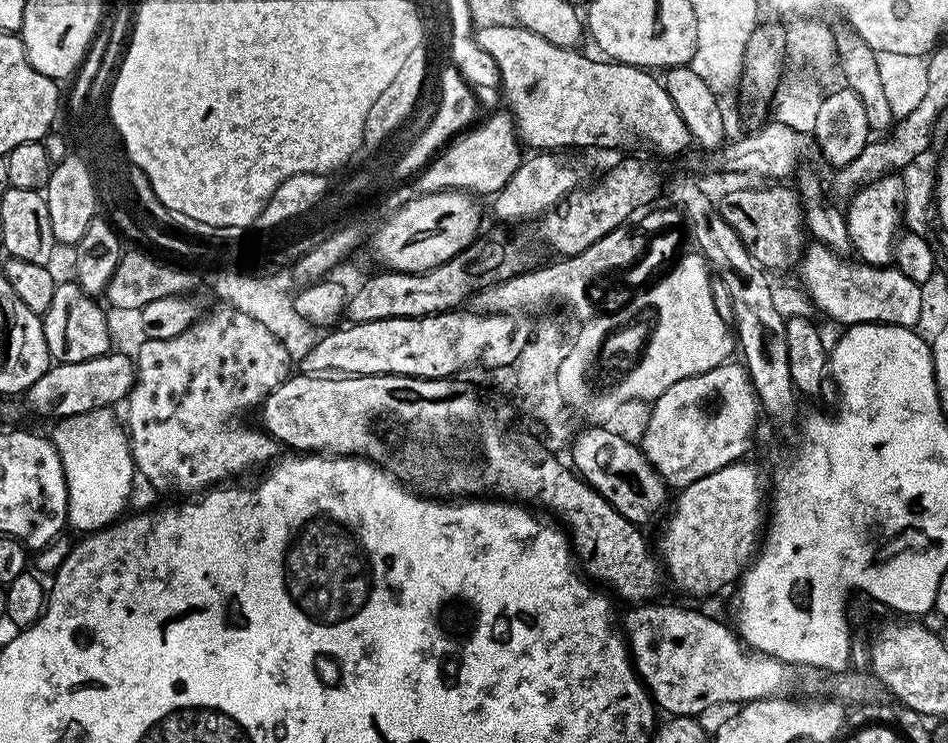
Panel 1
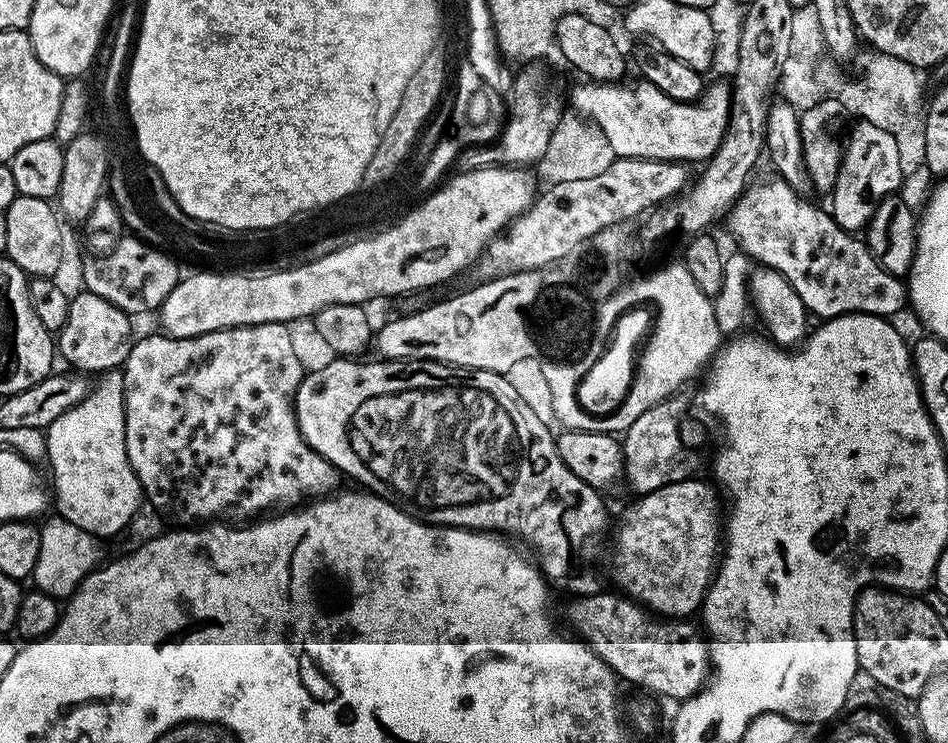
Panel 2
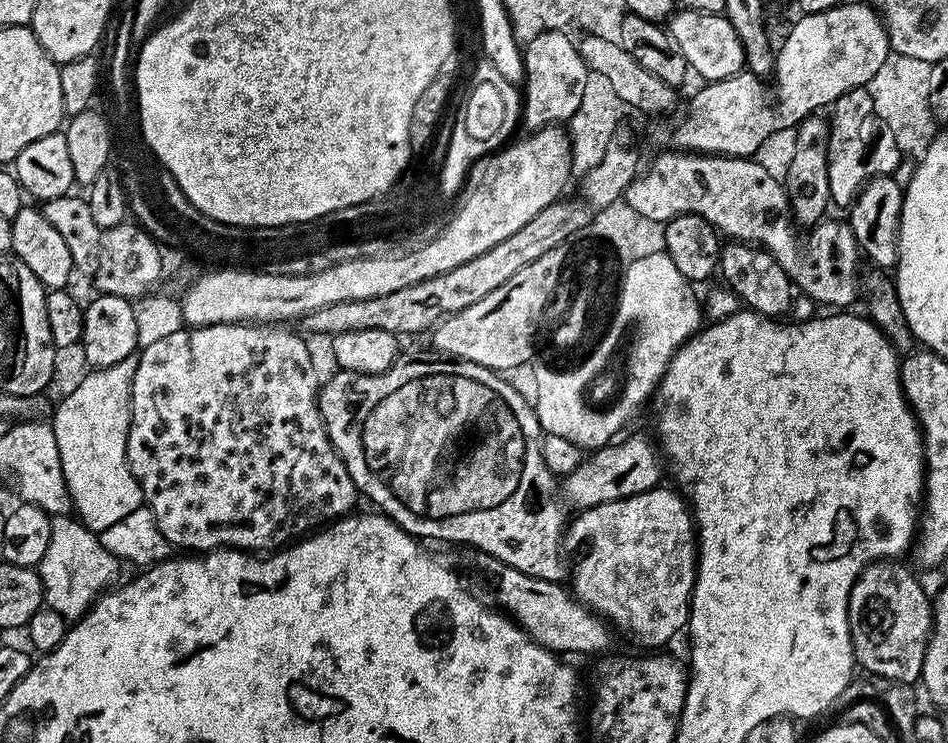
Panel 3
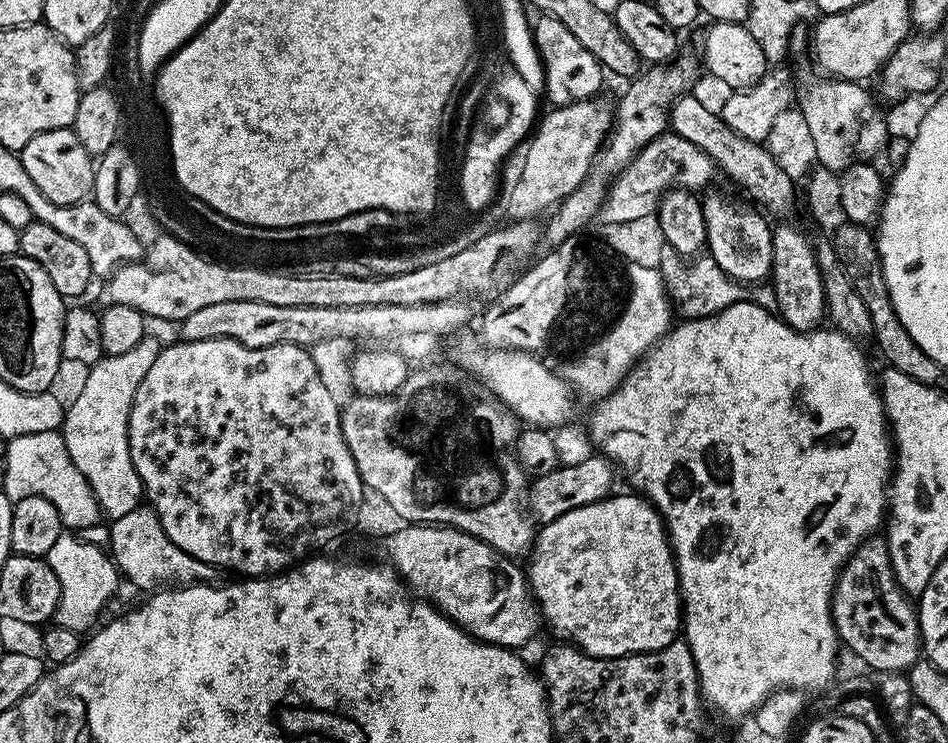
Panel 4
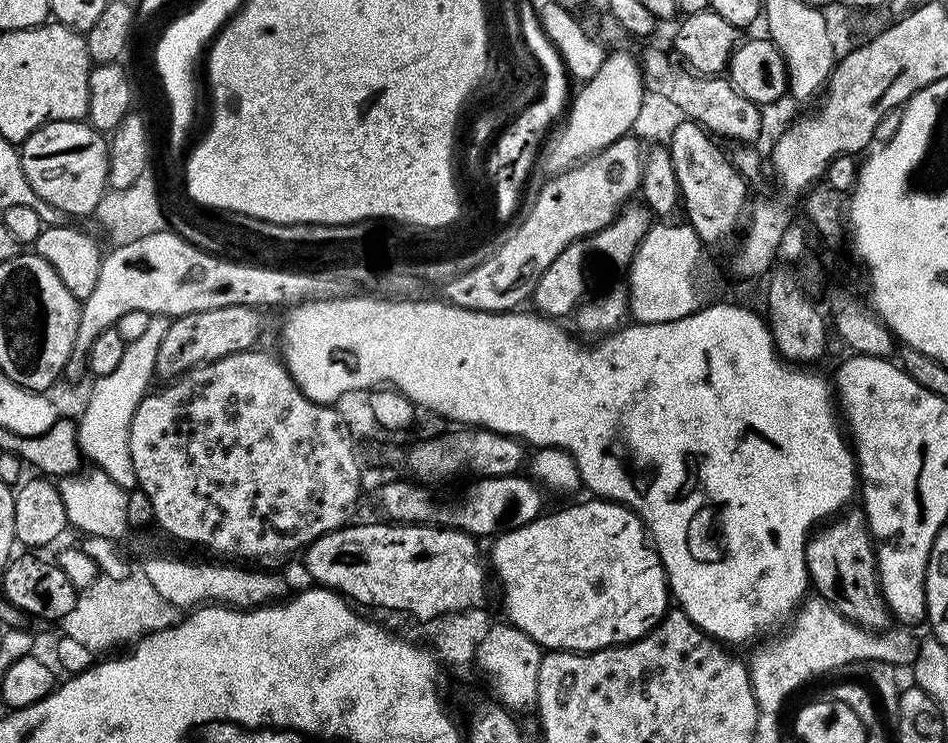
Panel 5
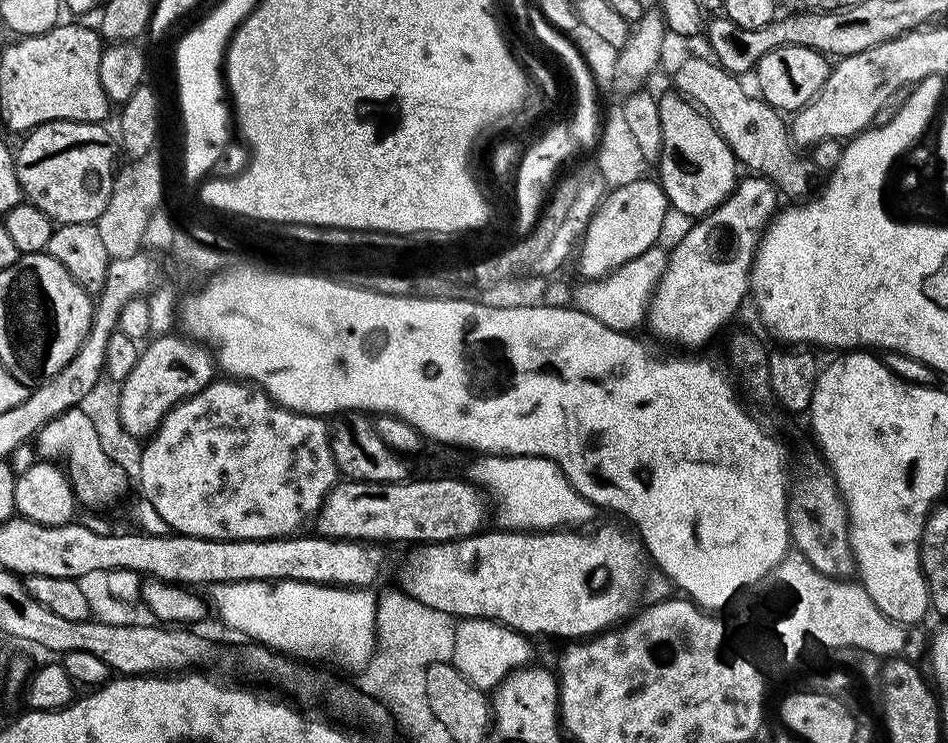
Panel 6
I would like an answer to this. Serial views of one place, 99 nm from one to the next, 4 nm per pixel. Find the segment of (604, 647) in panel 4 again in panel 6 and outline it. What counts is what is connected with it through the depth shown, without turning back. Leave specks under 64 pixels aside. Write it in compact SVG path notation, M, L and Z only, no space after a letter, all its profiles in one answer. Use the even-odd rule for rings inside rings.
M597 523L591 530L553 530L550 532L518 532L515 530L495 530L496 532L488 532L489 530L481 530L476 533L475 536L466 536L462 540L451 540L445 544L425 544L417 547L404 560L404 565L400 568L400 584L399 587L403 593L408 595L410 598L417 599L418 602L424 603L428 607L433 607L434 610L445 611L446 614L455 618L471 618L476 617L478 619L495 620L500 624L504 624L506 627L513 628L515 631L524 633L529 638L536 638L536 636L557 636L558 639L564 640L563 642L575 642L585 638L591 638L613 626L619 625L621 622L629 619L641 607L642 601L640 601L640 595L643 597L646 592L646 579L644 580L644 560L646 564L646 553L644 551L643 544L640 543L639 539L627 527L619 528L616 524L600 524Z

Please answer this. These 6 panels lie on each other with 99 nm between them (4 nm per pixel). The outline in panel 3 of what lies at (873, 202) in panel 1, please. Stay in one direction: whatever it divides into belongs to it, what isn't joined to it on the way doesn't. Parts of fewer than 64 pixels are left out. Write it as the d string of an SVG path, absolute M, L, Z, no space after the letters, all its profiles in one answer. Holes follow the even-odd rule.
M867 87L855 88L837 98L831 105L828 125L828 173L830 174L830 198L835 207L847 210L869 180L876 176L891 176L897 170L902 155L895 145L890 127L875 112L874 102Z

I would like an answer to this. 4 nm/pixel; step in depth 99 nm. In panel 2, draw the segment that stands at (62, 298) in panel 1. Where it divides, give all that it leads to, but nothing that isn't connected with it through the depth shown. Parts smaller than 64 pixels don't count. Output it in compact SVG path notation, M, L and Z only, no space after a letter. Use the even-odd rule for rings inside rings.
M80 290L77 296L71 297L66 322L58 333L58 352L66 358L70 369L85 374L103 374L119 369L126 362L133 343L129 313L87 290Z

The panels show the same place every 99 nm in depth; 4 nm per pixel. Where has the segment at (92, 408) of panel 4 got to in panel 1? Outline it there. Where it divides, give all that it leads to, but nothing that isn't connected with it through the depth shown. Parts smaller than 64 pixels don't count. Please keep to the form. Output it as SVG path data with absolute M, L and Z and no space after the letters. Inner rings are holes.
M96 408L86 414L63 417L50 434L66 474L67 525L80 534L91 534L115 523L125 513L136 479L127 431L118 426L114 413L112 408Z

